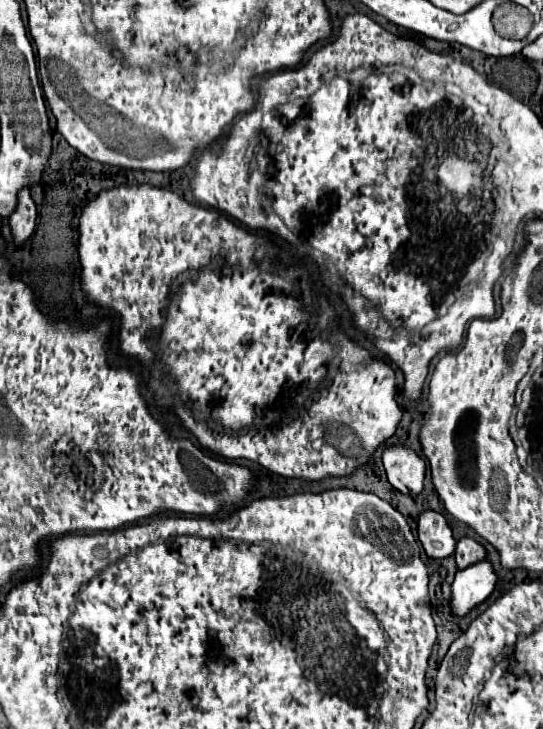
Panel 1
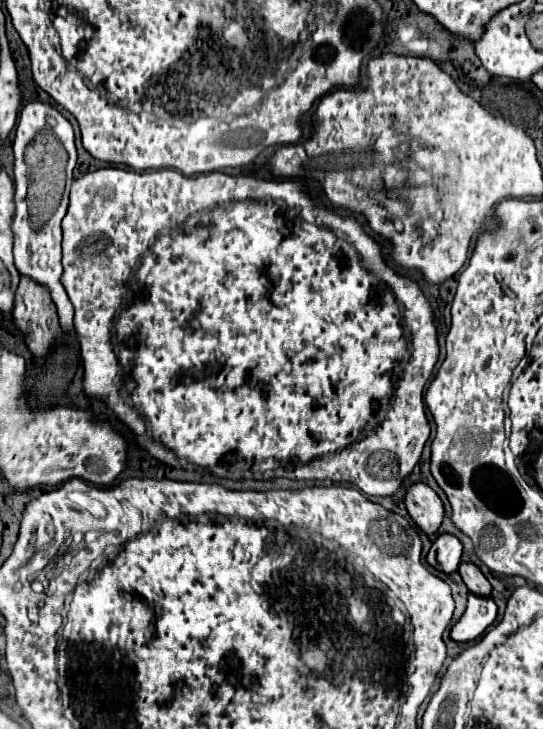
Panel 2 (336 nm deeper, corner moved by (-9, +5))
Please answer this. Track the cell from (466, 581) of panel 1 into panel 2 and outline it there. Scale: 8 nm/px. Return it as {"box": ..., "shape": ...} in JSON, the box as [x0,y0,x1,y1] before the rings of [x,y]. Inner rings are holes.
{"box":[450,593,498,643],"shape":[[[470,593],[464,615],[460,617],[458,623],[454,623],[454,627],[450,631],[452,641],[456,641],[456,643],[474,641],[496,621],[496,613],[498,613],[498,607],[490,597],[484,599],[484,597],[474,597]]]}

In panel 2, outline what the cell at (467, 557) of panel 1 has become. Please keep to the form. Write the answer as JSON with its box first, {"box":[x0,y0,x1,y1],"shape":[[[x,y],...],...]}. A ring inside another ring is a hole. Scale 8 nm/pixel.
{"box":[460,563,490,597],"shape":[[[462,563],[460,565],[460,575],[462,575],[462,579],[464,579],[464,583],[468,585],[468,589],[470,589],[470,593],[474,593],[474,595],[478,595],[478,597],[490,597],[490,583],[488,583],[488,579],[482,575],[482,571],[476,567],[476,565],[472,565],[472,563]]]}

